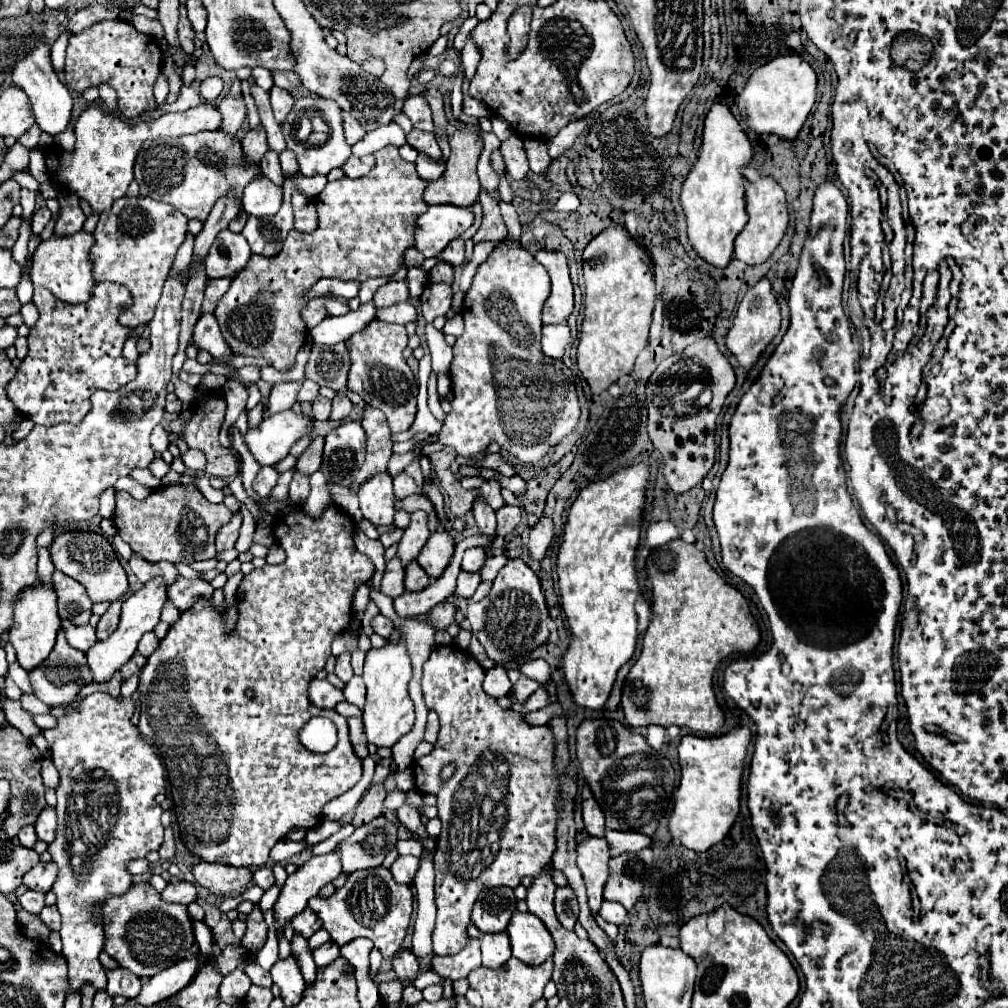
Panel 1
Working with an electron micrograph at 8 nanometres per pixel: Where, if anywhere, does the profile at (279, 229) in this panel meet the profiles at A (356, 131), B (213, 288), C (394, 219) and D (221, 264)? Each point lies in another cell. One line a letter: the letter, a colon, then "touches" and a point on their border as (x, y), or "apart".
A: apart
B: apart
C: touches (278, 252)
D: touches (247, 243)

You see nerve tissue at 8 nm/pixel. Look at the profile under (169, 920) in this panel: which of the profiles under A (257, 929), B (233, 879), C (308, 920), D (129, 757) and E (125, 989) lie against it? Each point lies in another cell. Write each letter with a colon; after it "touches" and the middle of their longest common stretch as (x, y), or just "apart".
A: apart
B: apart
C: apart
D: touches (111, 894)
E: touches (132, 972)

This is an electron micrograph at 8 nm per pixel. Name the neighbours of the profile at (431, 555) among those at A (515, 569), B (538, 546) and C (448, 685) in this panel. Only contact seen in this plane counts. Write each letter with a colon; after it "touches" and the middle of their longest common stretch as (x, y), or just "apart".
A: apart
B: apart
C: apart

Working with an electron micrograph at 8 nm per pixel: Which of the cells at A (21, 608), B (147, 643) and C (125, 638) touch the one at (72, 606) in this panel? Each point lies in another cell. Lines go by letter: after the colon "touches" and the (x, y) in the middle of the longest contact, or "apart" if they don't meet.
A: touches (56, 600)
B: apart
C: apart

